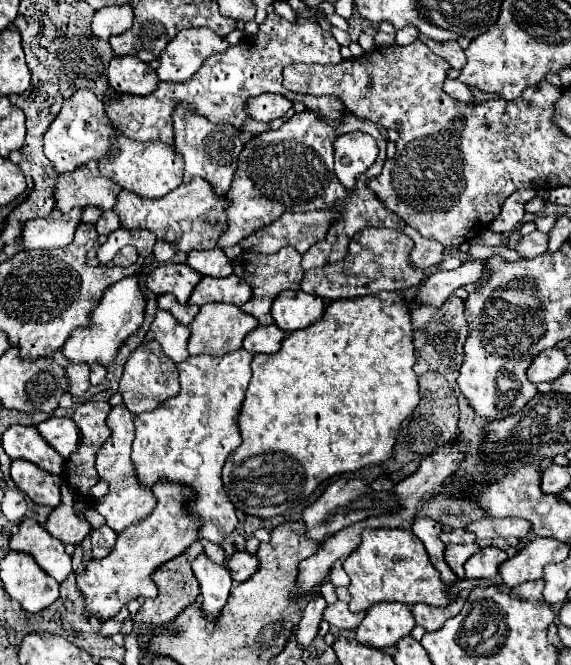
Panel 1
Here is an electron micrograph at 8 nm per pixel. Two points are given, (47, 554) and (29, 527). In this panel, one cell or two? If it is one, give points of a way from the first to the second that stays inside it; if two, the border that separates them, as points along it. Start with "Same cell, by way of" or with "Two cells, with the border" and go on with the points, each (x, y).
Same cell, by way of (38, 544)

